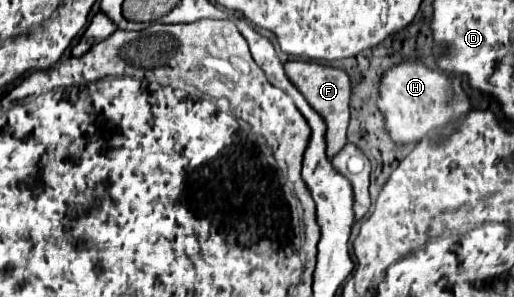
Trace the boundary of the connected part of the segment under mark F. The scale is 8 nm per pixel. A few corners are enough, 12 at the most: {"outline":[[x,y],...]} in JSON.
{"outline":[[285,63],[291,83],[327,123],[327,151],[347,143],[351,83],[329,65]]}

